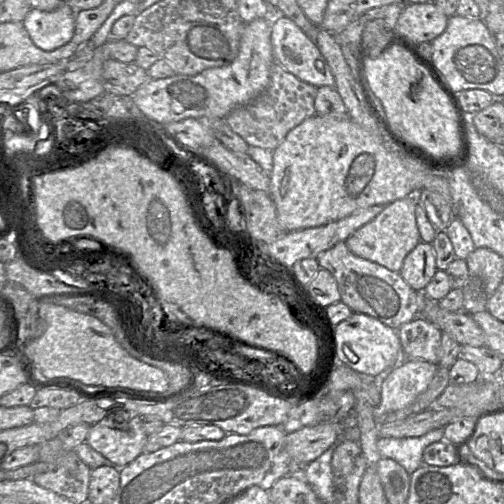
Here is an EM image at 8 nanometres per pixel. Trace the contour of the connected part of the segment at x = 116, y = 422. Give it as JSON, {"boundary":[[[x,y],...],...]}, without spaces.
{"boundary":[[[116,411],[90,426],[86,443],[112,463],[126,466],[142,454],[147,434],[142,426],[142,416],[130,416],[126,411]]]}

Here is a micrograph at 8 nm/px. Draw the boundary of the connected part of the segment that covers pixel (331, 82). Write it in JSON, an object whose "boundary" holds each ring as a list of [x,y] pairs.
{"boundary":[[[280,14],[273,18],[271,44],[275,62],[279,63],[287,72],[316,88],[322,86],[335,87],[335,78],[316,43],[292,20]]]}

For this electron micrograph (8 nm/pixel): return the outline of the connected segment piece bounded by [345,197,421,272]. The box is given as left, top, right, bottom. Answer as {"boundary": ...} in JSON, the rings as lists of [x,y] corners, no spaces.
{"boundary":[[[406,197],[387,204],[374,219],[346,239],[346,246],[356,256],[376,262],[391,271],[400,272],[405,257],[421,241],[416,223],[416,206],[416,197]]]}

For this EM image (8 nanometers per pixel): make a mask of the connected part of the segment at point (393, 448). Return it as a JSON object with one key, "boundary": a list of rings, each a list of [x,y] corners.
{"boundary":[[[437,428],[419,437],[382,437],[377,446],[382,457],[395,460],[411,475],[423,464],[424,449],[443,440],[443,434],[443,428]]]}

